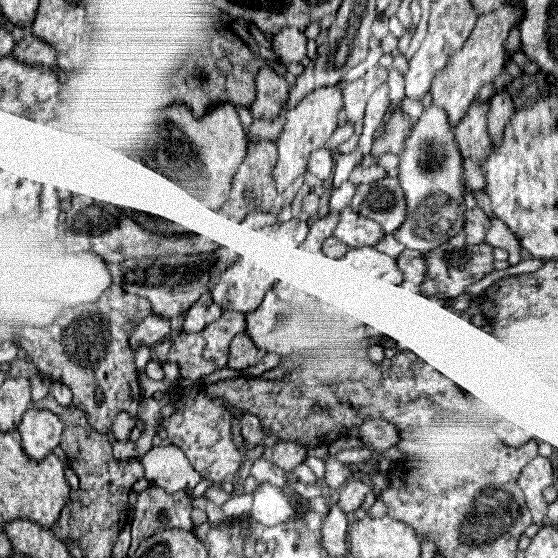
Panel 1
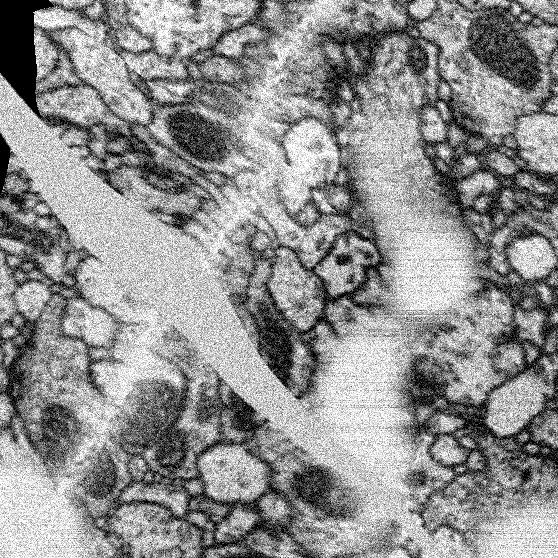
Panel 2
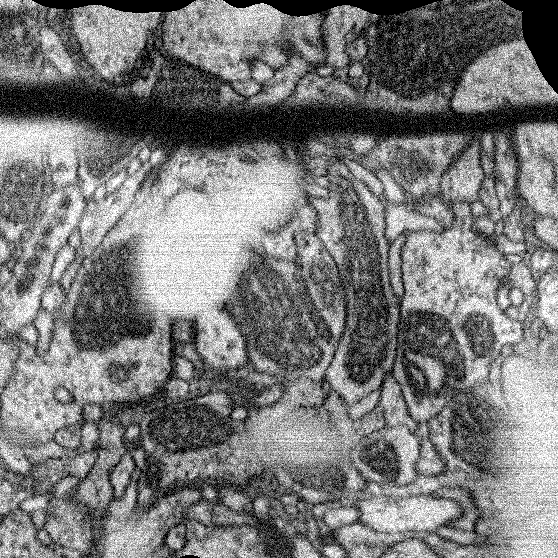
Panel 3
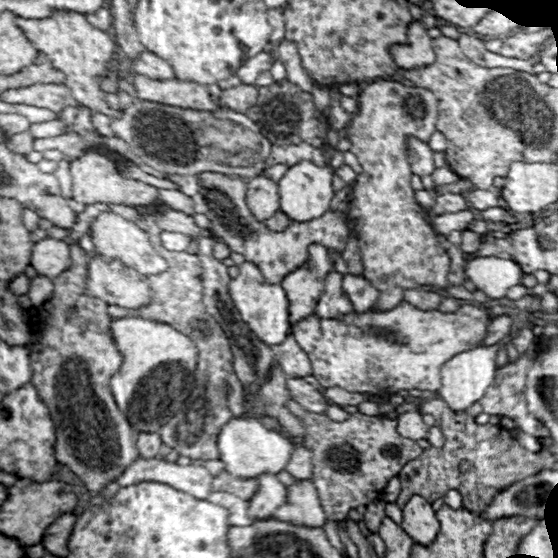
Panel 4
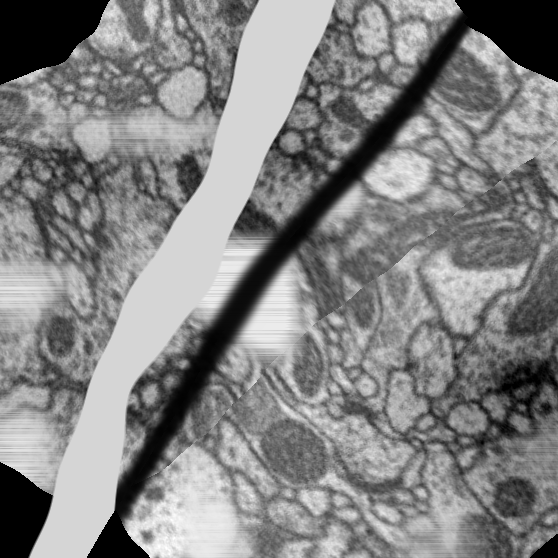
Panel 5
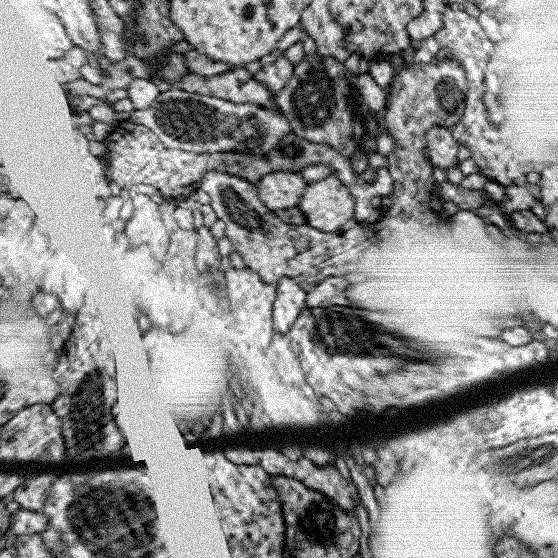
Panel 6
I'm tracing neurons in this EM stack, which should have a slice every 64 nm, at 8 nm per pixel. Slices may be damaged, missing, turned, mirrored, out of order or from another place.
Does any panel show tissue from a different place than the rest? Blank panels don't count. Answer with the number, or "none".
3

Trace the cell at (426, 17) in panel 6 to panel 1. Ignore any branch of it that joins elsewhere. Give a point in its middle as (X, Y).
(512, 436)

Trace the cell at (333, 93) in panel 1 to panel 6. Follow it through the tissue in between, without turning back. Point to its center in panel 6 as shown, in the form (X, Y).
(146, 222)

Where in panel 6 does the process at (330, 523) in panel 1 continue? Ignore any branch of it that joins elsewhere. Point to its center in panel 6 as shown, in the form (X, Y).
(526, 220)

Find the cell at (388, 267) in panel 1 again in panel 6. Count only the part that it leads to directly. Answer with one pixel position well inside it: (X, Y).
(327, 204)

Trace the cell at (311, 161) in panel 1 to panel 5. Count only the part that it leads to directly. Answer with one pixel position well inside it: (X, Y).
(364, 384)

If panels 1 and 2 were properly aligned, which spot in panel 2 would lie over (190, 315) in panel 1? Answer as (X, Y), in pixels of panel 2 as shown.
(321, 351)

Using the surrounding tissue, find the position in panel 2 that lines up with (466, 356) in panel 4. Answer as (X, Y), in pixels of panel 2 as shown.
(520, 378)

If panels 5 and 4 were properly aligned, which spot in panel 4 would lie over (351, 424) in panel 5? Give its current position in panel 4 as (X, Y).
(156, 198)

